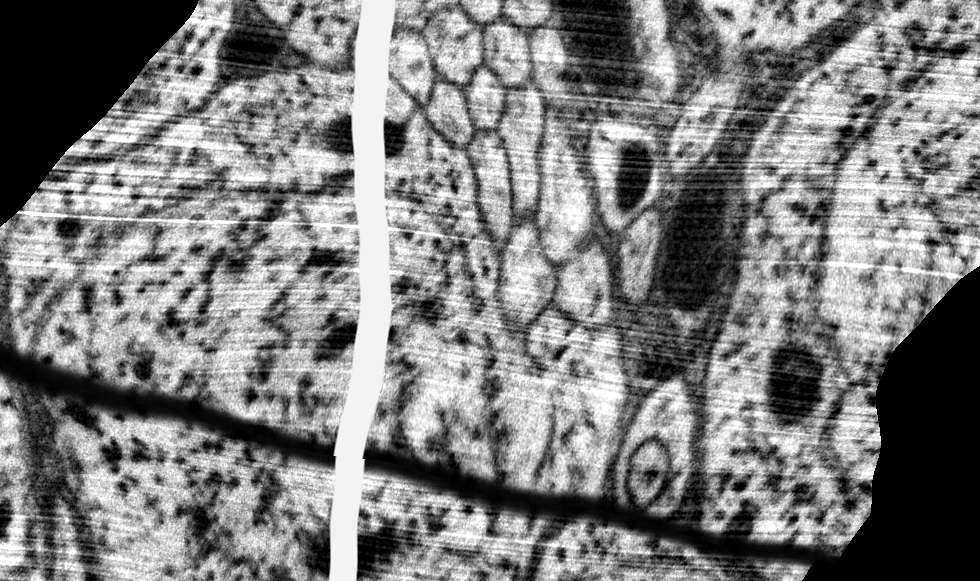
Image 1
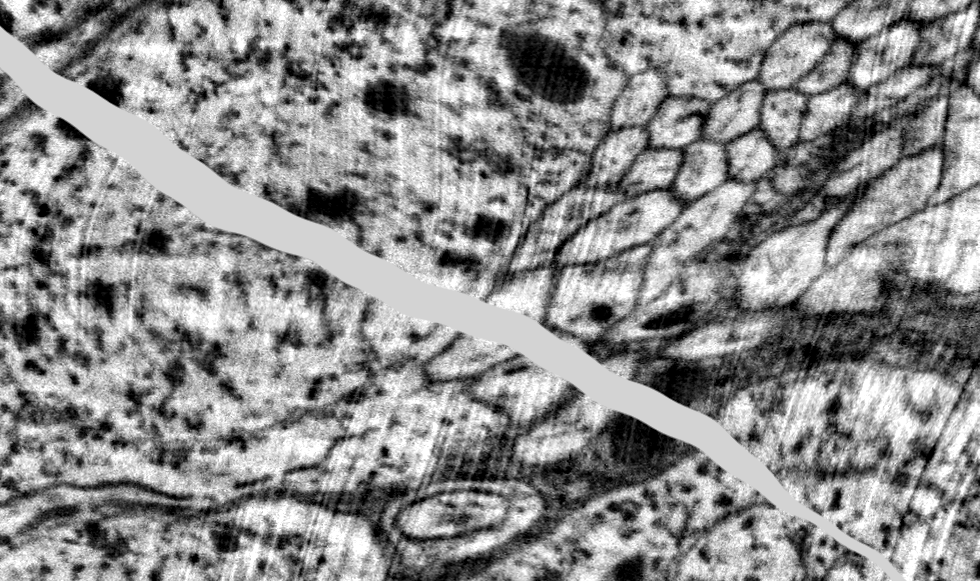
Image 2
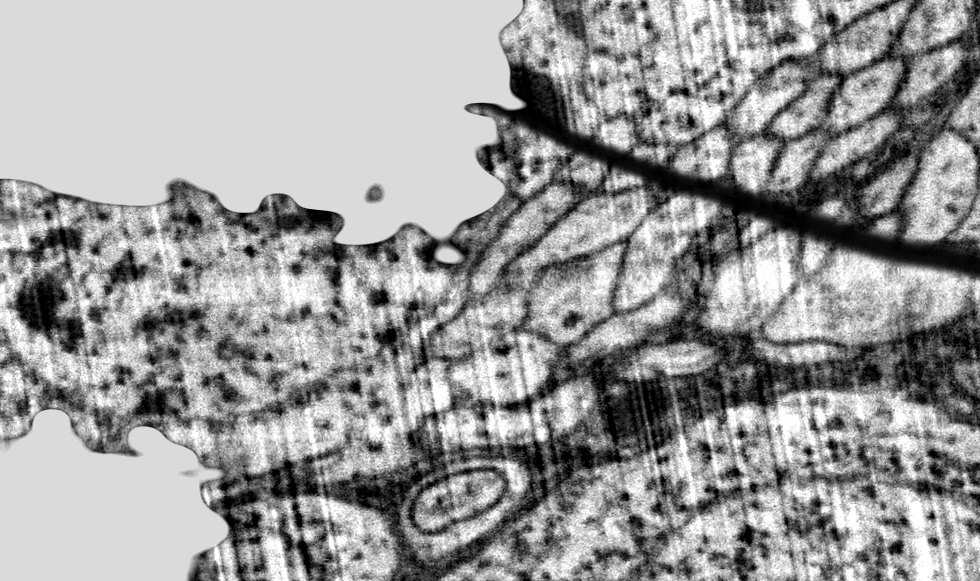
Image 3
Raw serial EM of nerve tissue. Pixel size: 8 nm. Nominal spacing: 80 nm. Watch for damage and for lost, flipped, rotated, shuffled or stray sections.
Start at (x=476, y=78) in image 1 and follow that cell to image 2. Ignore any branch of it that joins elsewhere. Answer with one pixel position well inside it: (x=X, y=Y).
(x=656, y=170)

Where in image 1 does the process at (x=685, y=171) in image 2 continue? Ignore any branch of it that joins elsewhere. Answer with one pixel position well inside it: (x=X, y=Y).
(x=507, y=48)

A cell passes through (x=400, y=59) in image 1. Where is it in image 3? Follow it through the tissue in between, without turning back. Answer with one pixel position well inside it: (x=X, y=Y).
(x=617, y=138)

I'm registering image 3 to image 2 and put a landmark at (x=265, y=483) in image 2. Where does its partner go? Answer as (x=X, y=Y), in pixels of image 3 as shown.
(x=283, y=468)

